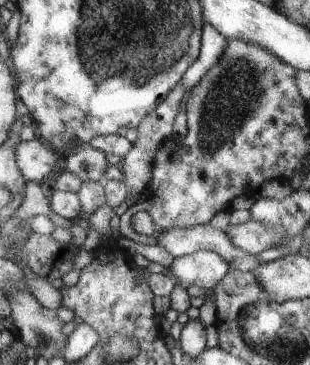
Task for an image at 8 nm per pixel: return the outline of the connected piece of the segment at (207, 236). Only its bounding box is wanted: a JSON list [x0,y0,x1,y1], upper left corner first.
[153,224,264,272]

